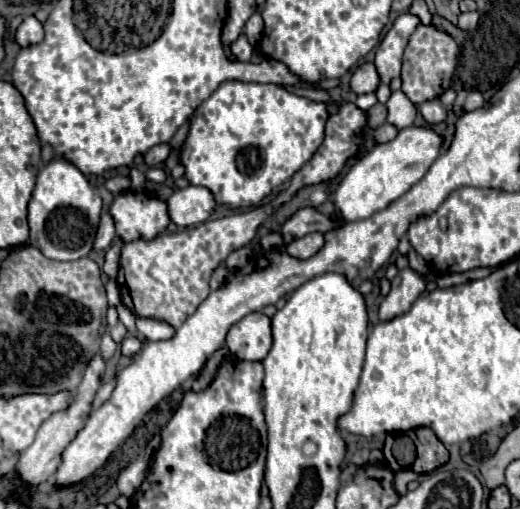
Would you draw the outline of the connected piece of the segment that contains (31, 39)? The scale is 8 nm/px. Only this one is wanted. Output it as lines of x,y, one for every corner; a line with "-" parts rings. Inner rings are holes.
26,16
22,20
22,24
16,30
16,42
24,48
24,46
32,46
44,40
44,28
42,24
34,18
34,16

